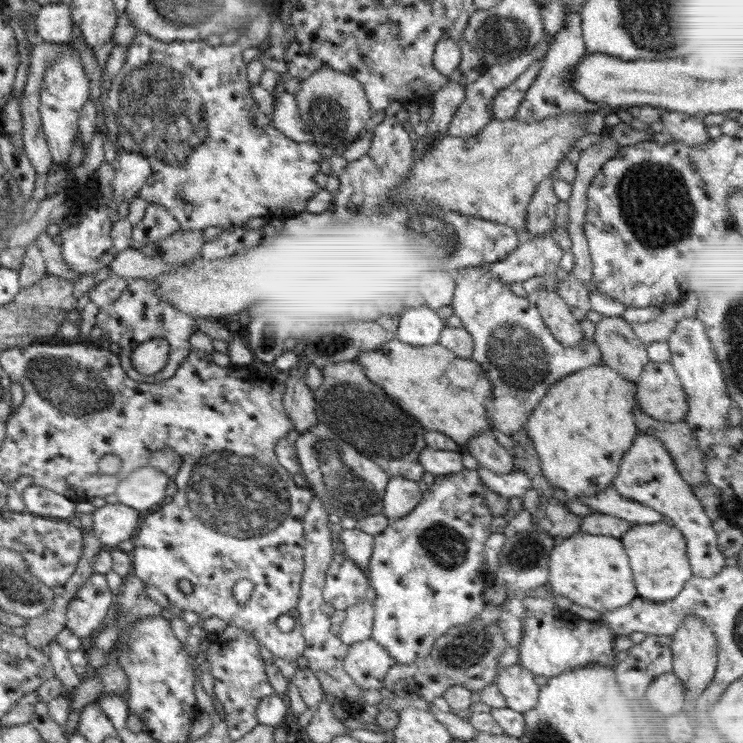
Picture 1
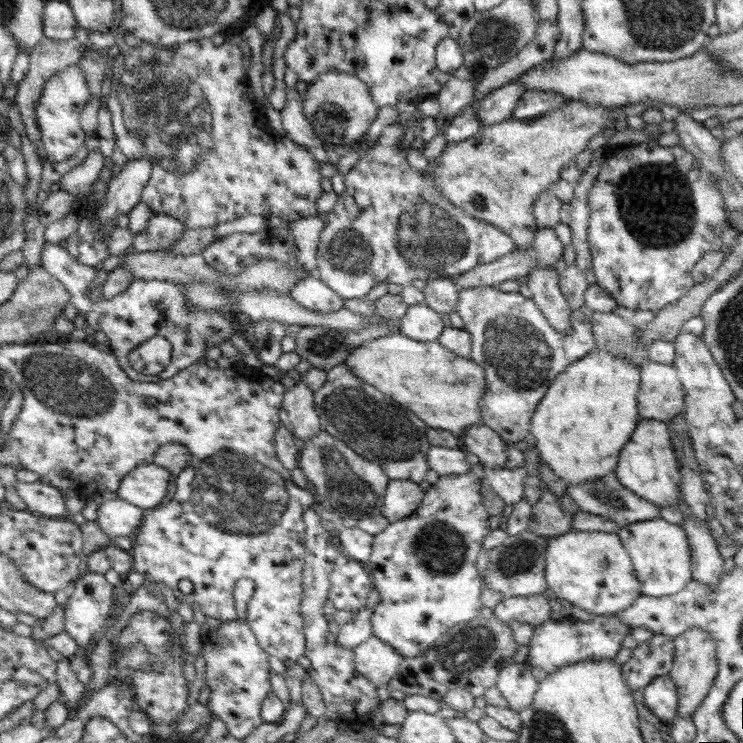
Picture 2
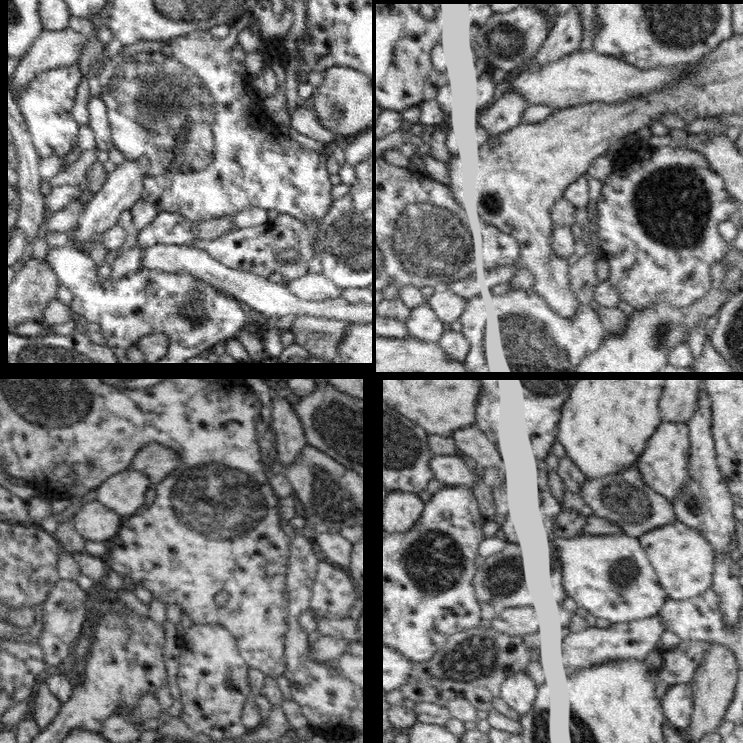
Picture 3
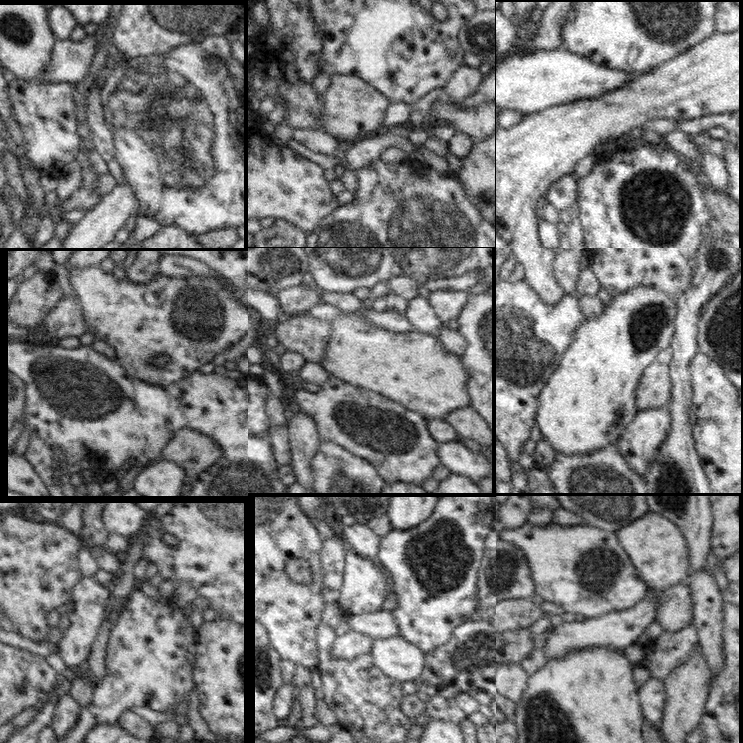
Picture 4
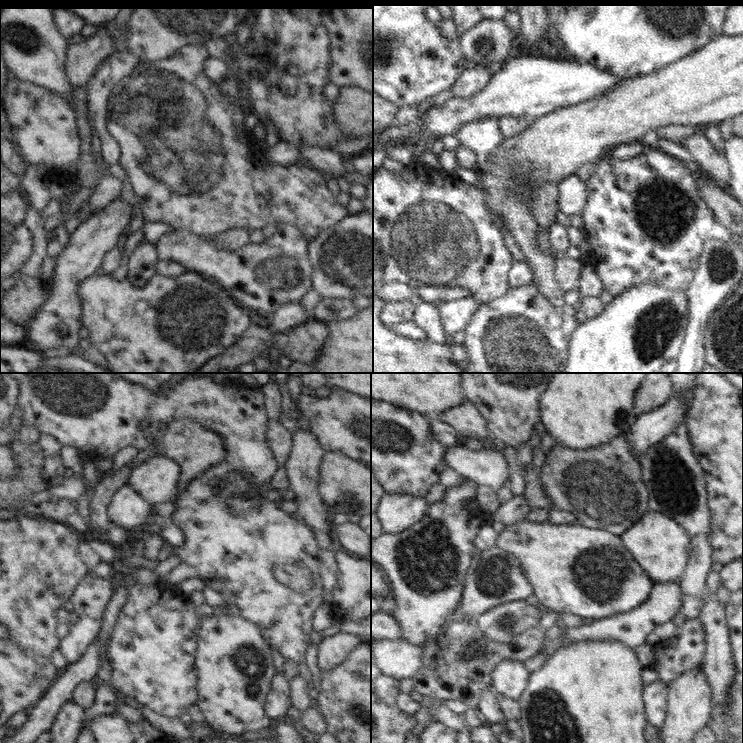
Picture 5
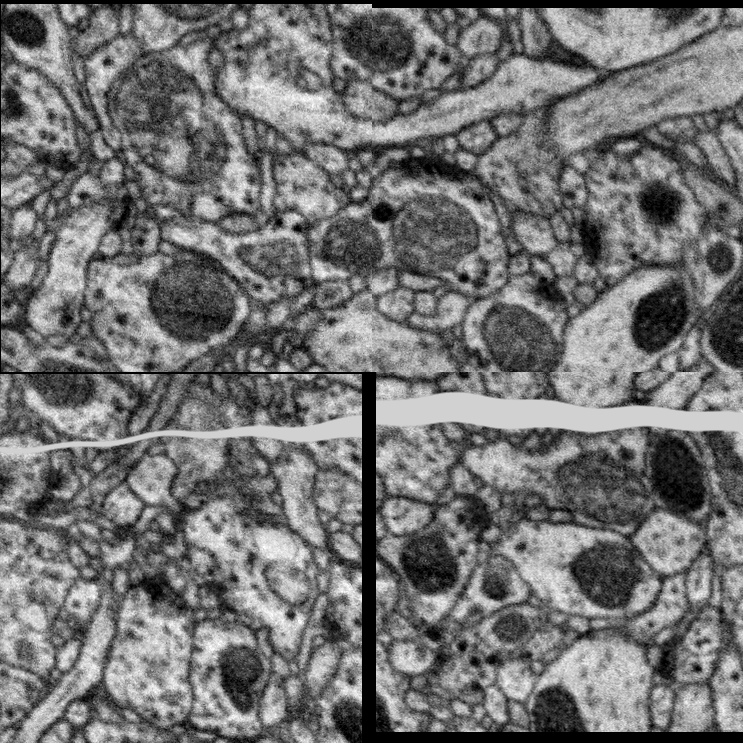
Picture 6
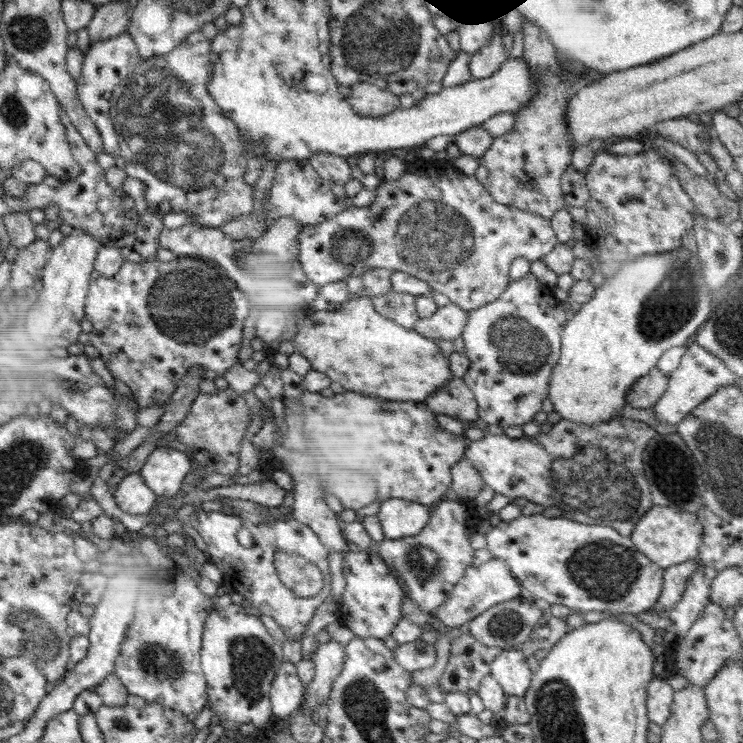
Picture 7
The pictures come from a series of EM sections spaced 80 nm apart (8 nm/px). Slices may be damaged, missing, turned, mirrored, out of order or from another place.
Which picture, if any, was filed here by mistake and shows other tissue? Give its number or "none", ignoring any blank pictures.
none

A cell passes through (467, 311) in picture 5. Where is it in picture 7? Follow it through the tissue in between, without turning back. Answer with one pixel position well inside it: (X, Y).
(449, 324)

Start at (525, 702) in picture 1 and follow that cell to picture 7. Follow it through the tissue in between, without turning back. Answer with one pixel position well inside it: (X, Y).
(510, 669)

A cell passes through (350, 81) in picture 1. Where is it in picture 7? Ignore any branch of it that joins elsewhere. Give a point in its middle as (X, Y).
(367, 99)

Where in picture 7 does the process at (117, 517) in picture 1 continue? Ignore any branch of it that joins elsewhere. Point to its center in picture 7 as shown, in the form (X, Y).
(133, 496)

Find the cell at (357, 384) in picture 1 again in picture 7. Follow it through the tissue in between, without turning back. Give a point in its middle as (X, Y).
(400, 444)

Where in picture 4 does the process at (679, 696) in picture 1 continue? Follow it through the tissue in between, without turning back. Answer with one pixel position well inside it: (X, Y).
(652, 694)

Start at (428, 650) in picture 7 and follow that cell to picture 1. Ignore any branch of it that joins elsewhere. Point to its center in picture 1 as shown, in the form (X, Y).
(368, 664)

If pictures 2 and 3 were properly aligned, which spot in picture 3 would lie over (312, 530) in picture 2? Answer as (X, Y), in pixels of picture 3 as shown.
(293, 538)

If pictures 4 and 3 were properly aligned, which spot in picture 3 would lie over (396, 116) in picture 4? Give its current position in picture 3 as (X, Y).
(393, 122)

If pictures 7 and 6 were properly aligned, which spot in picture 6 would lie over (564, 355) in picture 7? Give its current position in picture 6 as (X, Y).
(564, 351)

